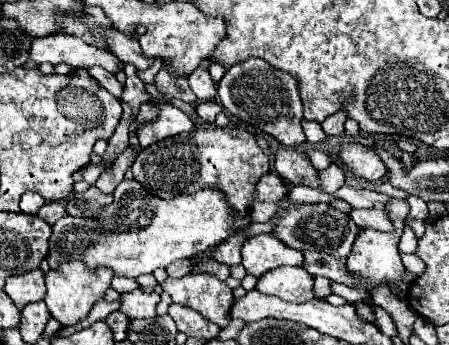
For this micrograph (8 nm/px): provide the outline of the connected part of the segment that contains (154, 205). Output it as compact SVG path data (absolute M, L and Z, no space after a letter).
M131 179L117 185L115 201L103 205L97 217L61 217L53 225L47 261L51 269L59 269L59 265L67 261L81 261L89 269L107 267L115 277L137 279L155 269L165 269L177 259L191 259L207 247L219 245L247 223L249 217L233 217L217 189L203 189L195 195L179 195L171 201L163 201Z

